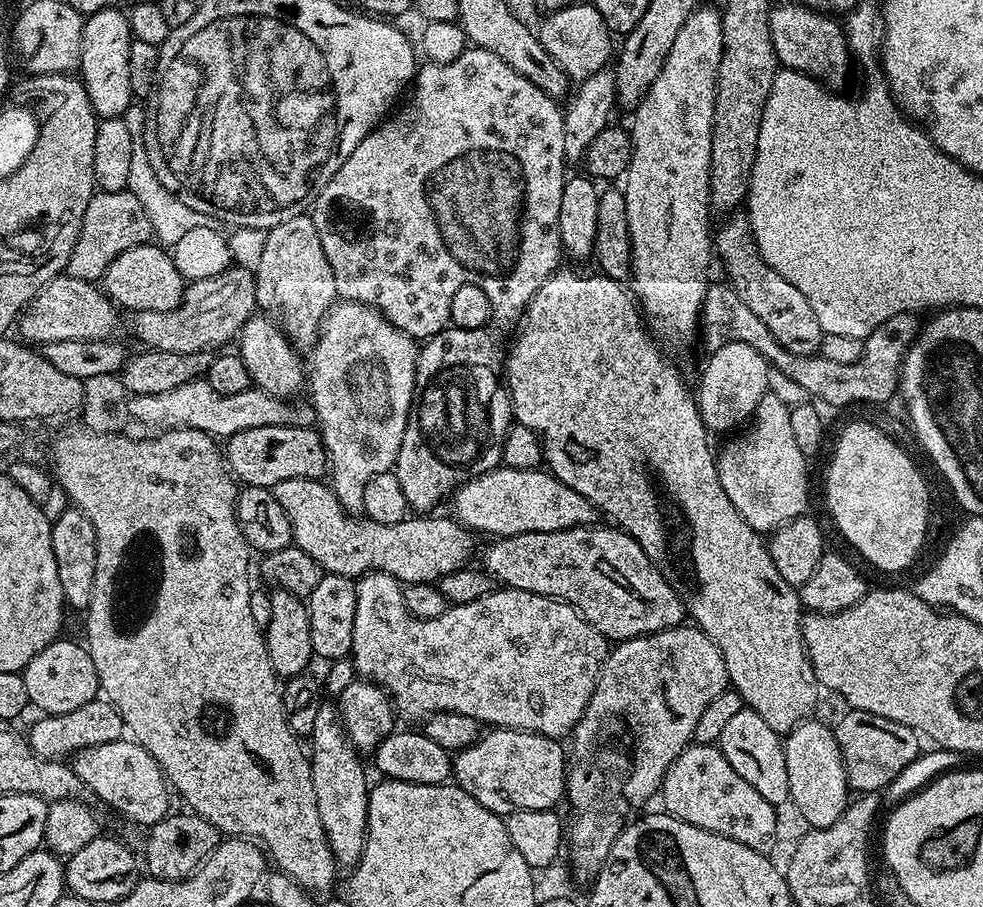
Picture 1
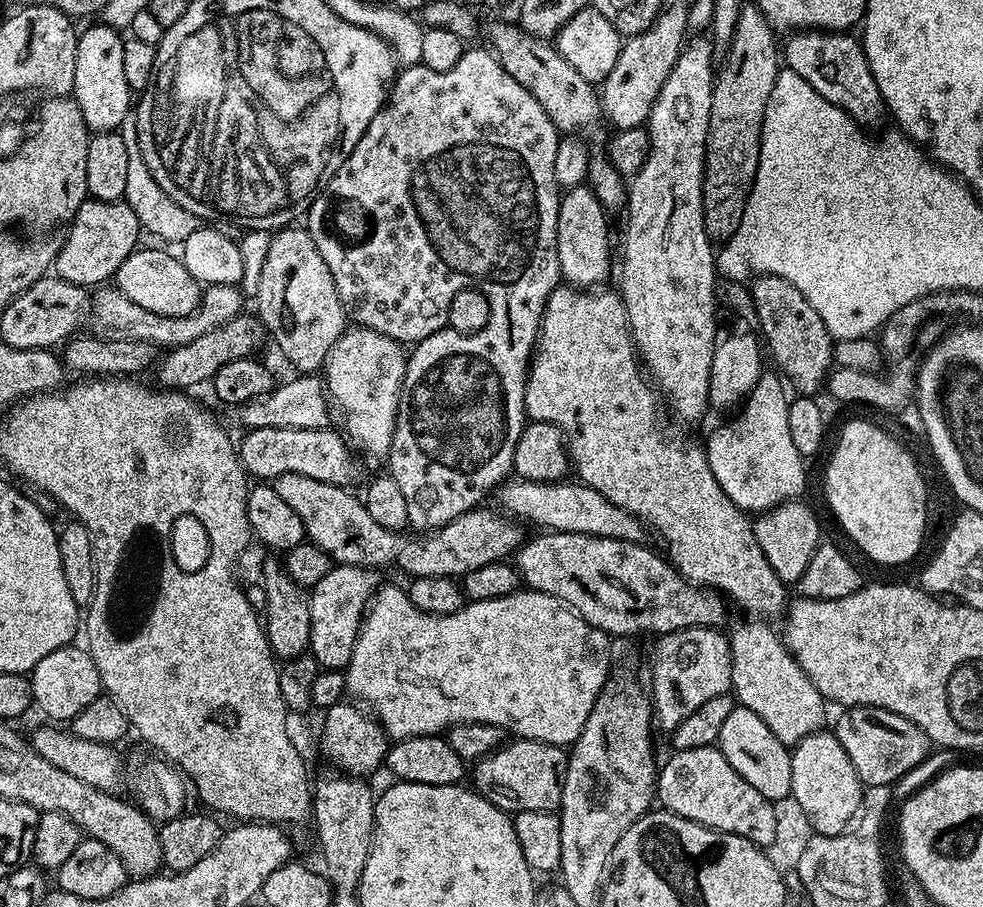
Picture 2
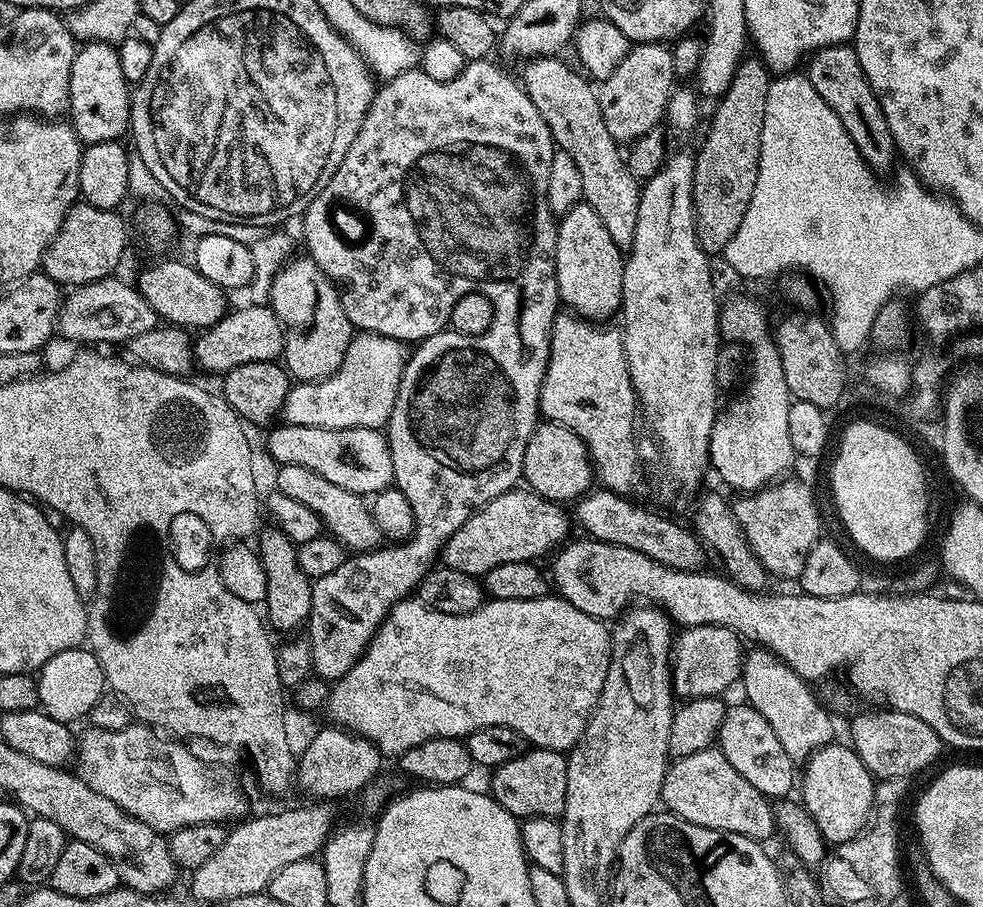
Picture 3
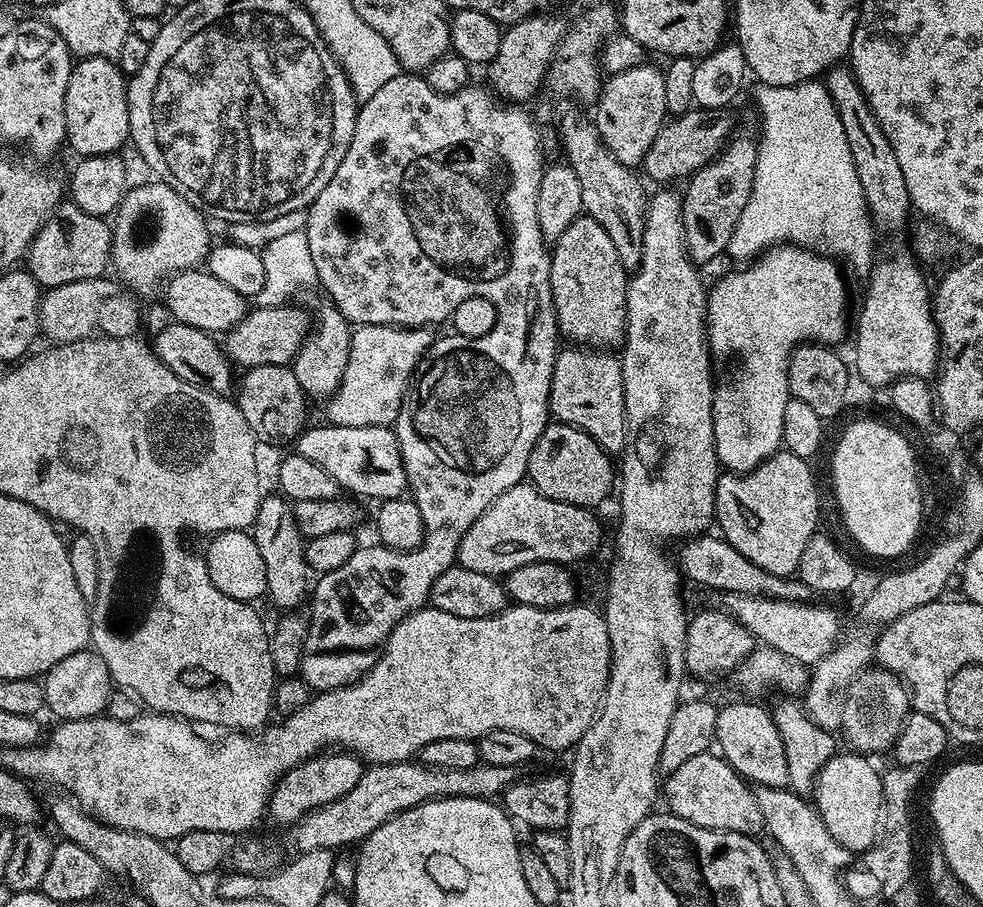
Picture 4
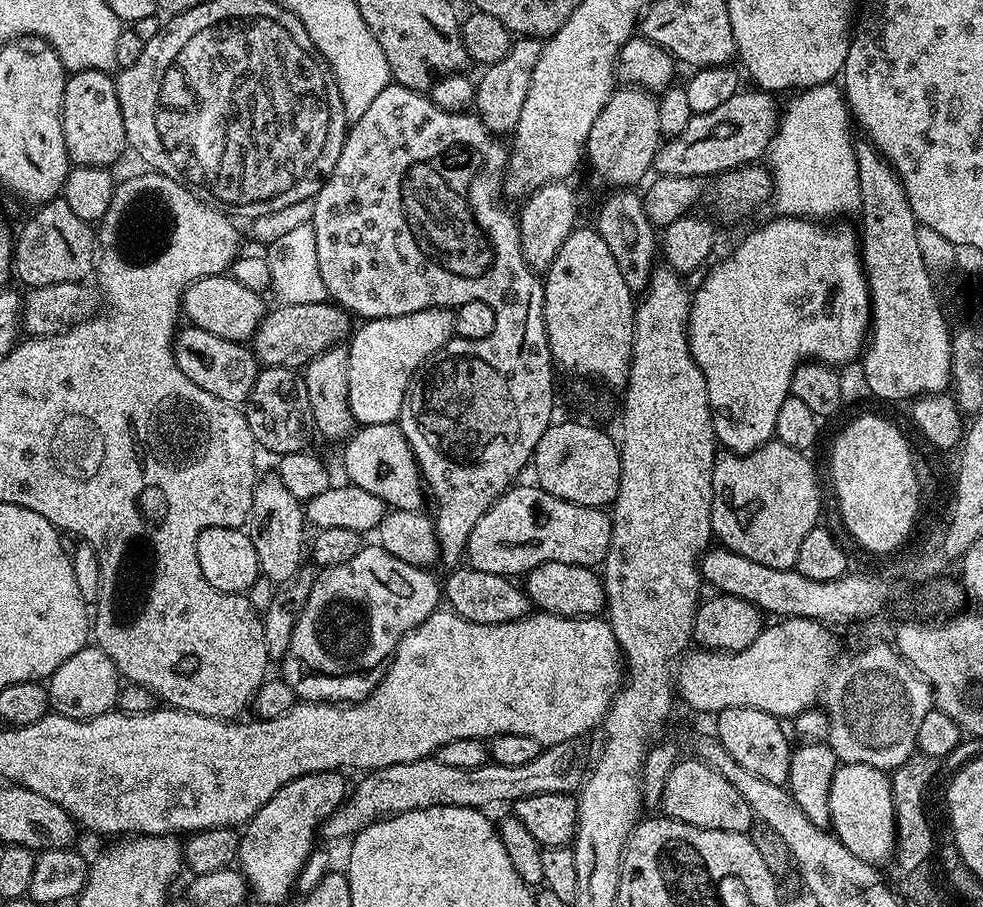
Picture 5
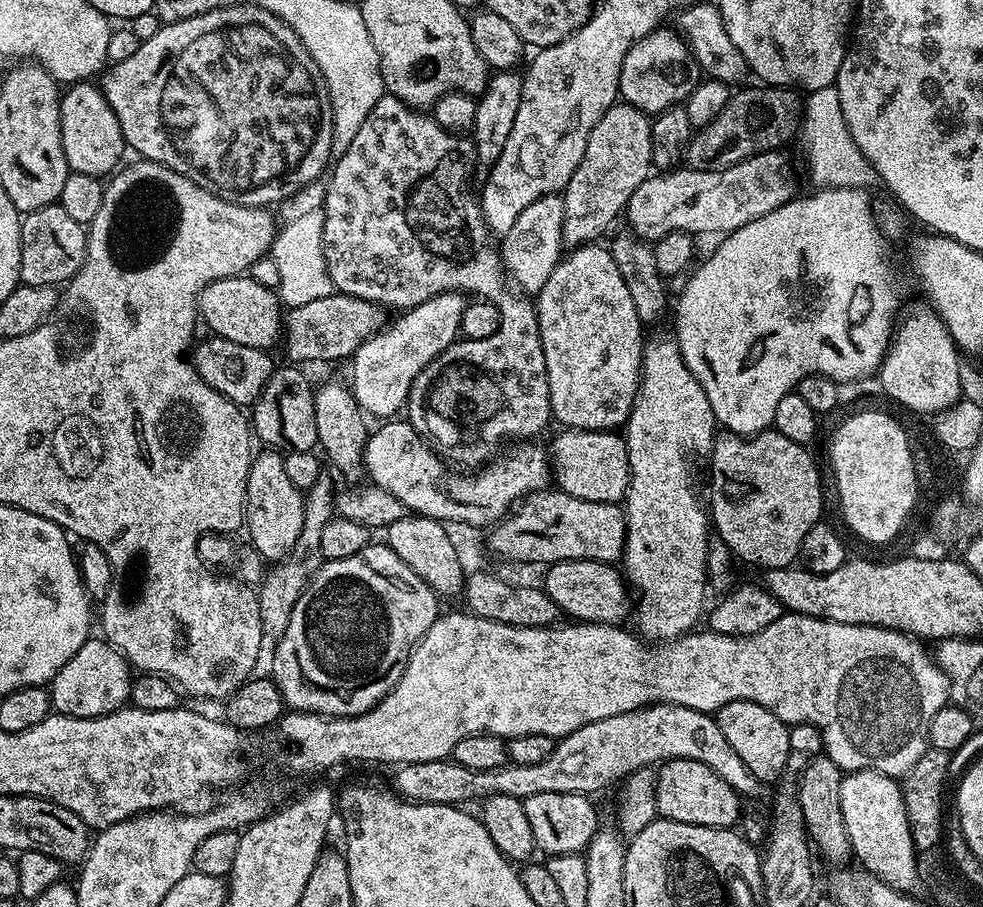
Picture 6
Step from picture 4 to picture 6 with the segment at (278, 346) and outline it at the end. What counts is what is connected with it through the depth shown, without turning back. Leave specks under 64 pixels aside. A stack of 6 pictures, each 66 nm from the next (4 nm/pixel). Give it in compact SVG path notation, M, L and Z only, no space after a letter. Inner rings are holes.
M333 294L326 298L317 298L314 302L306 302L306 306L298 306L297 308L287 309L286 315L282 320L282 348L288 351L289 361L300 362L296 360L344 360L347 361L358 350L358 346L362 346L362 342L366 342L366 338L370 338L376 332L380 331L386 323L385 309L374 302L363 300L362 298L354 298L353 296L345 296L343 294Z

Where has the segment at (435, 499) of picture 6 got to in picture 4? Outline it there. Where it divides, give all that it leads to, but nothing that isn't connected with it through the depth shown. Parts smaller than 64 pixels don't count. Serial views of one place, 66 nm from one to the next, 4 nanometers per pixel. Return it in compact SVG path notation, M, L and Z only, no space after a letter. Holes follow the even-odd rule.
M325 423L324 428L305 427L299 438L294 441L294 452L297 456L310 458L317 466L322 466L330 478L334 478L345 493L356 496L369 496L373 502L398 500L408 492L408 479L404 473L402 454L398 446L395 431L388 426L342 426Z

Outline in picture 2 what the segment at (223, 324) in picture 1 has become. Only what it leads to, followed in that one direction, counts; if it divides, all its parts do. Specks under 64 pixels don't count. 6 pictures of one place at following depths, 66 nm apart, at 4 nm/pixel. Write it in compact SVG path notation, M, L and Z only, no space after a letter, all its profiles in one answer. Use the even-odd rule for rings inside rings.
M210 284L203 289L200 304L189 316L170 318L166 314L154 314L154 310L145 310L142 306L130 302L115 286L104 286L92 296L92 314L90 328L103 340L129 340L130 342L150 342L157 349L171 350L181 348L194 338L202 338L210 330L230 322L241 315L240 308L246 303L241 289L235 284Z

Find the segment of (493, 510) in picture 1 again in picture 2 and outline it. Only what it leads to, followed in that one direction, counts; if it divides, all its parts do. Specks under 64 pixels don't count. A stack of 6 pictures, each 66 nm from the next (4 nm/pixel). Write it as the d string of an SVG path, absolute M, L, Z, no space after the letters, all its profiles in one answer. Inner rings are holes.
M519 478L509 479L500 485L498 497L499 507L509 517L517 521L529 520L537 524L537 529L551 530L554 532L573 532L574 534L590 534L598 538L614 538L622 542L641 543L645 538L645 525L640 519L631 516L626 510L614 506L610 498L602 498L598 490L579 482L557 482L555 484L543 484L542 482L530 482Z

